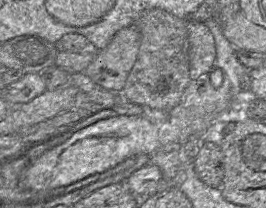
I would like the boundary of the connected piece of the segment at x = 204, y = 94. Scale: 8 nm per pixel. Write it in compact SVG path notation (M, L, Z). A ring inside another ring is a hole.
M212 18L205 21L204 24L209 28L215 40L216 57L213 68L219 68L223 71L222 84L218 88L214 88L209 76L204 74L197 80L191 80L180 102L168 112L147 110L147 115L116 116L100 120L76 132L62 144L43 151L35 162L23 170L20 176L19 186L36 191L67 186L93 174L102 173L111 169L128 158L137 157L139 155L152 155L161 148L168 147L169 145L182 145L194 136L200 136L201 143L208 133L212 133L212 123L221 117L226 117L226 112L232 98L240 91L249 89L250 74L250 69L246 68L237 57L238 49L224 36L221 23L216 18Z

